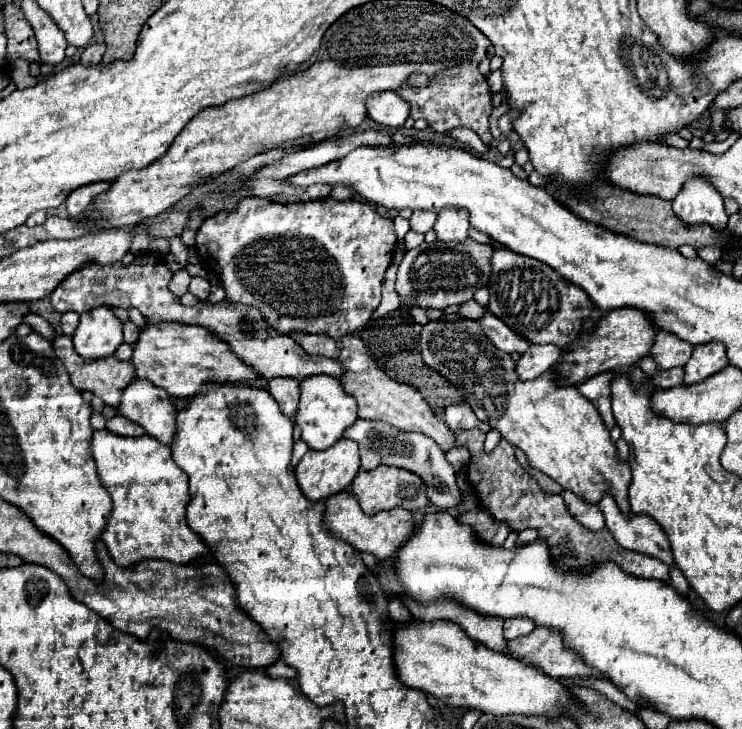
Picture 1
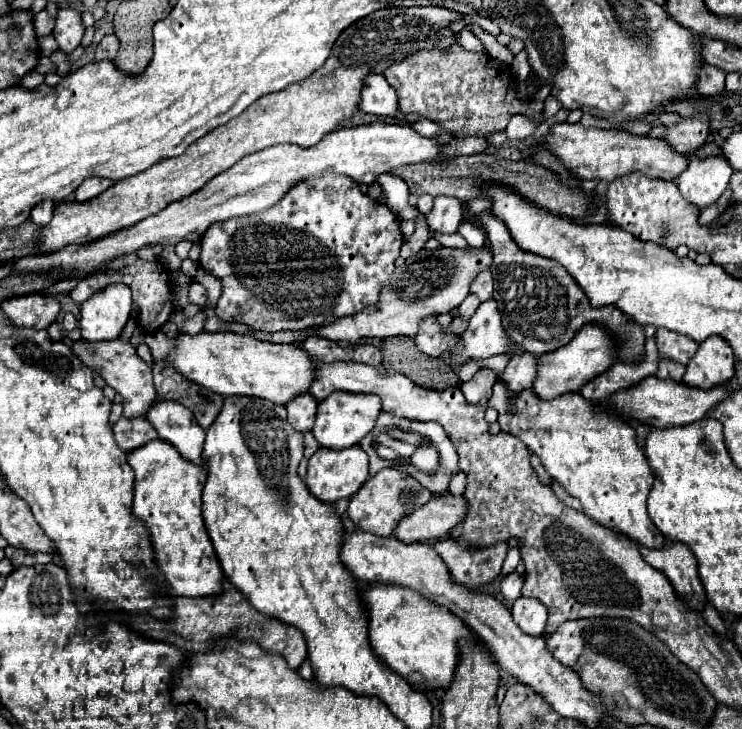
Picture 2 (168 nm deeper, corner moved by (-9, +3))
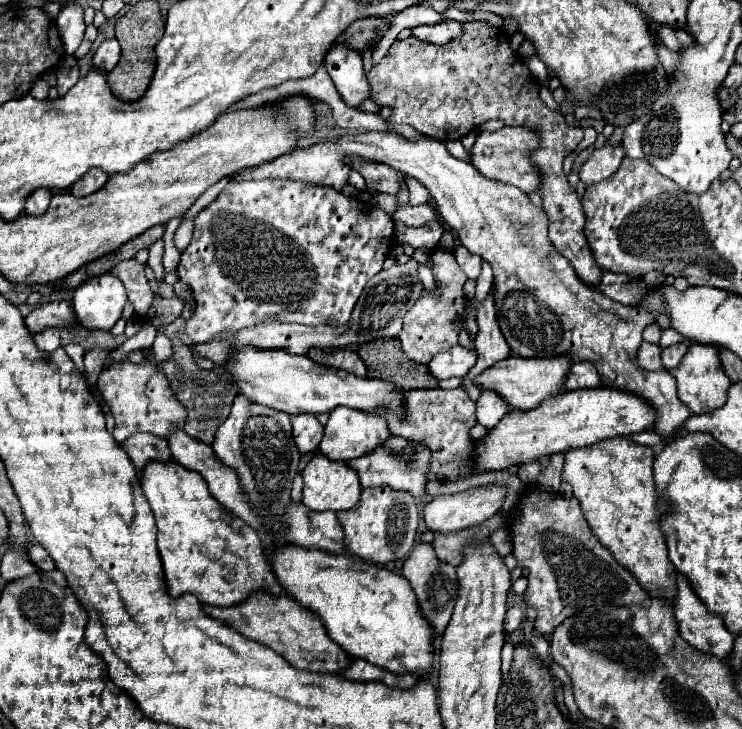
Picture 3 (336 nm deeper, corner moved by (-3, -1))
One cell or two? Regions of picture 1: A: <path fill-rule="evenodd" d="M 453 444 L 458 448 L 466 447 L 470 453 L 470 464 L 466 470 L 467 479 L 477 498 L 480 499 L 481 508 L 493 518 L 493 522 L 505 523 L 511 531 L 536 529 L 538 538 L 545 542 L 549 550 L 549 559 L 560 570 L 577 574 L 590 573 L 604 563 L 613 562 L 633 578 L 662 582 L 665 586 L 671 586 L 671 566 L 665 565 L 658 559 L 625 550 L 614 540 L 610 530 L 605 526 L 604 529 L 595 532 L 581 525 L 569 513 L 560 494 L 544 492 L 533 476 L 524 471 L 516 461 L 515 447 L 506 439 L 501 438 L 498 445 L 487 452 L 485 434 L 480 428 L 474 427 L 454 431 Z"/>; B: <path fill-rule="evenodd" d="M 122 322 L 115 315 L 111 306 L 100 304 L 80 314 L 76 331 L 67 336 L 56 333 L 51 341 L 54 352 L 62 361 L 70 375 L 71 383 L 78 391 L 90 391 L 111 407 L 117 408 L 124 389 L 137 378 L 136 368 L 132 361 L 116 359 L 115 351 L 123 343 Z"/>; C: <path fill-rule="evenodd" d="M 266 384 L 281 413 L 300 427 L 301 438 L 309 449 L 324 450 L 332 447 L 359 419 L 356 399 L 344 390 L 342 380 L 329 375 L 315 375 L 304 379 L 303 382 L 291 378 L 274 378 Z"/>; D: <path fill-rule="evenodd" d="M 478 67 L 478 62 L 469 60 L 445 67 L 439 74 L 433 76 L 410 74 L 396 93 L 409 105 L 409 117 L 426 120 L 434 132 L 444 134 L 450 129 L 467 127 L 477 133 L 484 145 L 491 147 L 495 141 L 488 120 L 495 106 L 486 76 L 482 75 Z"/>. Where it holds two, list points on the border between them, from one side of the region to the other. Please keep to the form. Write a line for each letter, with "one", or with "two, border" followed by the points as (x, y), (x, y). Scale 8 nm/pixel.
A: one
B: two, border (71, 336), (73, 349), (85, 358), (101, 358), (107, 357), (110, 354), (113, 355)
C: two, border (300, 382), (300, 394), (294, 420)
D: one

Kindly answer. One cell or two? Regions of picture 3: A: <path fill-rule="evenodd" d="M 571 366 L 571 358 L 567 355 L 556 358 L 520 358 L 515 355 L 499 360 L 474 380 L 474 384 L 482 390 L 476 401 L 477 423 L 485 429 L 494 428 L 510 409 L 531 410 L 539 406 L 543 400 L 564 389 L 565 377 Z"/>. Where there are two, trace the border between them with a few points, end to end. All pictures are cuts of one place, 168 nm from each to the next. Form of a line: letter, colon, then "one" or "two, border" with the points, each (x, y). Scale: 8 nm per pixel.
A: two, border (482, 391), (494, 391), (510, 408)

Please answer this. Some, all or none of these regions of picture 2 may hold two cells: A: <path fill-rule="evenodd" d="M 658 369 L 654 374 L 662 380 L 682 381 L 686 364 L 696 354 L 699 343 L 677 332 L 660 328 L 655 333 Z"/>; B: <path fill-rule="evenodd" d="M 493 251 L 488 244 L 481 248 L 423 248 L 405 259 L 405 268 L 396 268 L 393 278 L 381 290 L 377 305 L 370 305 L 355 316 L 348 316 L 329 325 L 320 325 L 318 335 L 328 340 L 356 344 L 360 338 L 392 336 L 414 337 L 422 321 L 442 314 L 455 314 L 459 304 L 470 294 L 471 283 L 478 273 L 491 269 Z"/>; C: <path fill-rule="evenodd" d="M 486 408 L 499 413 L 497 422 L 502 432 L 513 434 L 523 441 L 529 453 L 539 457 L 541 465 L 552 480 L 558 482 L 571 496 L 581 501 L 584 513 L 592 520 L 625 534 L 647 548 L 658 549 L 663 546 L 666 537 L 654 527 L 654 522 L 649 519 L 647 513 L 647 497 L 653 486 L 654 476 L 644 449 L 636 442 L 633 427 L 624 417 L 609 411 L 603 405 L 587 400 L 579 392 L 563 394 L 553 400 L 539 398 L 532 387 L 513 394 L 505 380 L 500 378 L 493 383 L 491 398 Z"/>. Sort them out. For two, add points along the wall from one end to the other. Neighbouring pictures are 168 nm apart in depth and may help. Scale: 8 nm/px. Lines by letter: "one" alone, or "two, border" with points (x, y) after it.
A: two, border (658, 361), (667, 358), (679, 361), (685, 365)
B: one
C: one

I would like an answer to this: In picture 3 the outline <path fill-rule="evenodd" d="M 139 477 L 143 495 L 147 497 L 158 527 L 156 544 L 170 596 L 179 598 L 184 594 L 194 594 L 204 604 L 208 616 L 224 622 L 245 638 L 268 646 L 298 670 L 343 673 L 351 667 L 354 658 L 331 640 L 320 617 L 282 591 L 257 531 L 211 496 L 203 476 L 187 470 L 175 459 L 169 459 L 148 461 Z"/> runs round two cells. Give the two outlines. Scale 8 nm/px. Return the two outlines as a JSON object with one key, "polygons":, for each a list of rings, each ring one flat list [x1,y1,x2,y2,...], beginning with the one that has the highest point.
{"polygons":[[[169,459,148,461,139,477,158,527,156,544,170,596,194,594,204,605,230,607,252,593,282,594,257,531,211,496,203,476]],[[282,592,278,597,252,593,241,604,230,607,204,605,205,613,218,622,224,622,239,634,268,646,298,670,343,673,354,660,339,644,331,640,319,616,304,608,291,596]]]}

